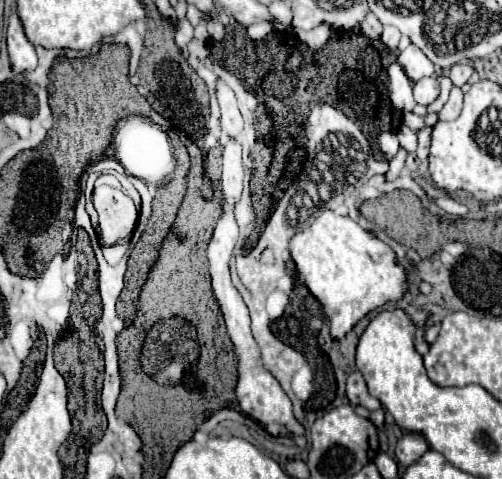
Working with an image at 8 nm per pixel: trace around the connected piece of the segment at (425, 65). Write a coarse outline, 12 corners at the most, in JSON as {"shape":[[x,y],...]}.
{"shape":[[415,45],[403,49],[397,61],[411,81],[435,75],[433,63]]}

